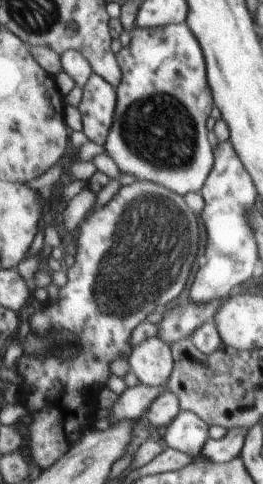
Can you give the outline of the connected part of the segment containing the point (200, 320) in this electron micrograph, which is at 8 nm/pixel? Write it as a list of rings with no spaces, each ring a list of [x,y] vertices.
[[[224,297],[217,301],[211,301],[206,305],[193,304],[191,302],[177,306],[171,310],[166,318],[159,319],[159,338],[170,344],[173,341],[189,338],[190,334],[201,324],[211,322],[214,312],[220,304],[230,297]]]

